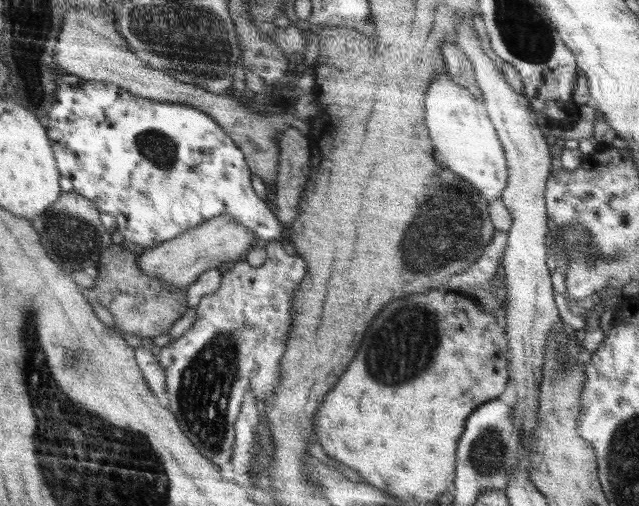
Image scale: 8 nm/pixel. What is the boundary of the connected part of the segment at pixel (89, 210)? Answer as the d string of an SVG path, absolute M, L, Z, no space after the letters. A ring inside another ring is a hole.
M72 191L61 193L47 212L33 219L35 232L39 234L47 256L65 268L66 272L73 273L71 278L77 284L85 284L86 290L91 288L91 282L97 278L96 265L100 255L112 245L111 232L102 225L100 214L89 198Z

